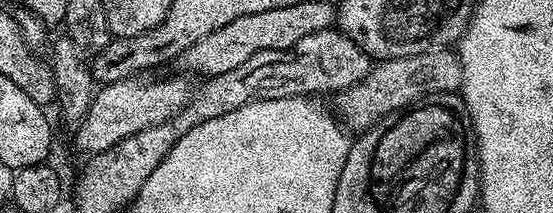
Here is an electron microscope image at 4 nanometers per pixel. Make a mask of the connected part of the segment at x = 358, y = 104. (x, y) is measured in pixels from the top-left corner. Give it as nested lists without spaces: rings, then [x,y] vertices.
[[[434,48],[411,56],[378,61],[369,69],[367,76],[359,80],[359,84],[342,90],[336,95],[335,114],[350,131],[364,132],[383,116],[396,110],[404,110],[405,107],[420,102],[422,98],[428,98],[434,94],[452,94],[460,89],[460,58],[452,49]]]

